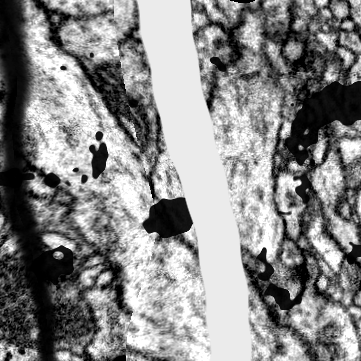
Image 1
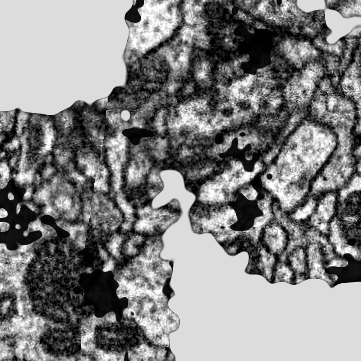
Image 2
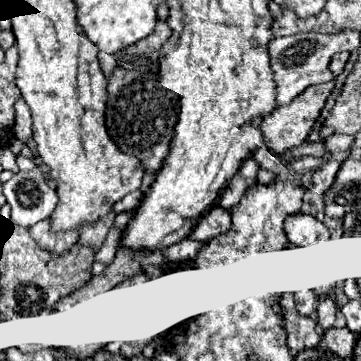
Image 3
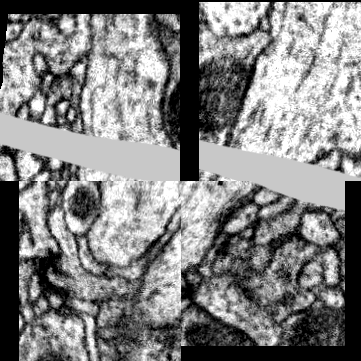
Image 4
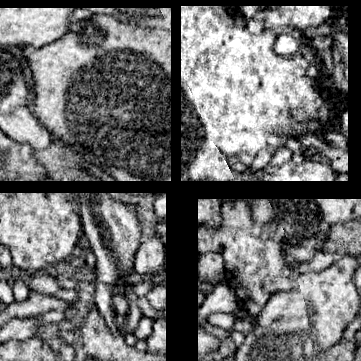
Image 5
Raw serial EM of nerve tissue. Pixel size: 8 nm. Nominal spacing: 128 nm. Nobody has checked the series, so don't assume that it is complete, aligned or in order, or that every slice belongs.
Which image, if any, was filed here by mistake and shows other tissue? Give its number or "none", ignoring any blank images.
5

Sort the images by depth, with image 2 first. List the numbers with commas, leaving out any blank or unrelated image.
2, 3, 4, 1

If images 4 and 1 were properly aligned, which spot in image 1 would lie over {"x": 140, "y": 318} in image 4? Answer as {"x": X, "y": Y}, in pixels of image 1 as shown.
{"x": 184, "y": 309}

